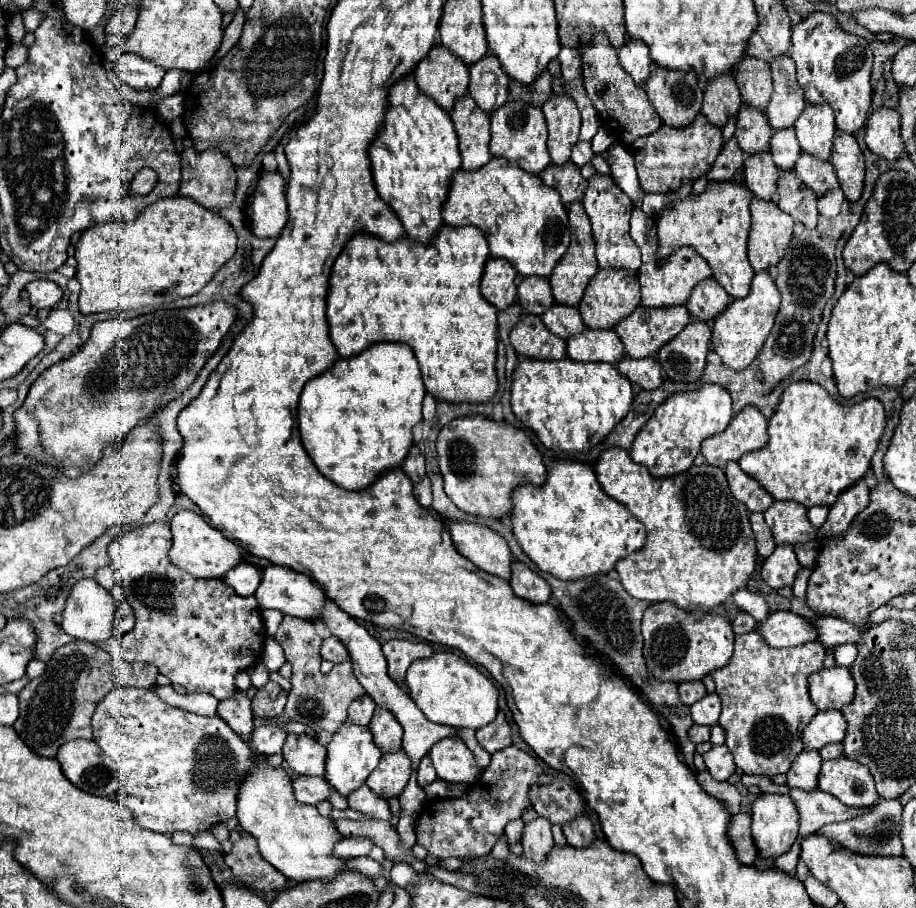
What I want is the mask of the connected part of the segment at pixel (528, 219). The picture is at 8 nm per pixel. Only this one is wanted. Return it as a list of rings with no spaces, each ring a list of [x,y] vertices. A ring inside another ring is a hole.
[[[492,157],[476,171],[458,169],[450,179],[448,197],[442,203],[442,219],[452,227],[474,225],[484,229],[490,255],[510,261],[520,275],[550,277],[570,243],[568,213],[556,189],[504,157]]]

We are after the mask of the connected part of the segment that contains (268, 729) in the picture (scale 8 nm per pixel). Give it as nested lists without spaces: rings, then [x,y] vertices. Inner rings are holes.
[[[262,725],[262,727],[256,727],[252,731],[250,745],[258,753],[274,755],[274,753],[282,751],[282,747],[286,743],[286,737],[288,737],[288,733],[282,727],[278,727],[278,725]]]

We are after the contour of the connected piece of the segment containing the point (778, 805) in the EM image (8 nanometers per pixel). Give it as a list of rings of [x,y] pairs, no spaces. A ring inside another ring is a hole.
[[[762,793],[752,803],[752,837],[760,857],[780,857],[798,837],[800,813],[790,795]]]

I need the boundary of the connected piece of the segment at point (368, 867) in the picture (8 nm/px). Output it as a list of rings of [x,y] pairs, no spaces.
[[[368,856],[356,857],[346,861],[346,869],[360,871],[366,877],[378,877],[380,875],[380,863]]]

